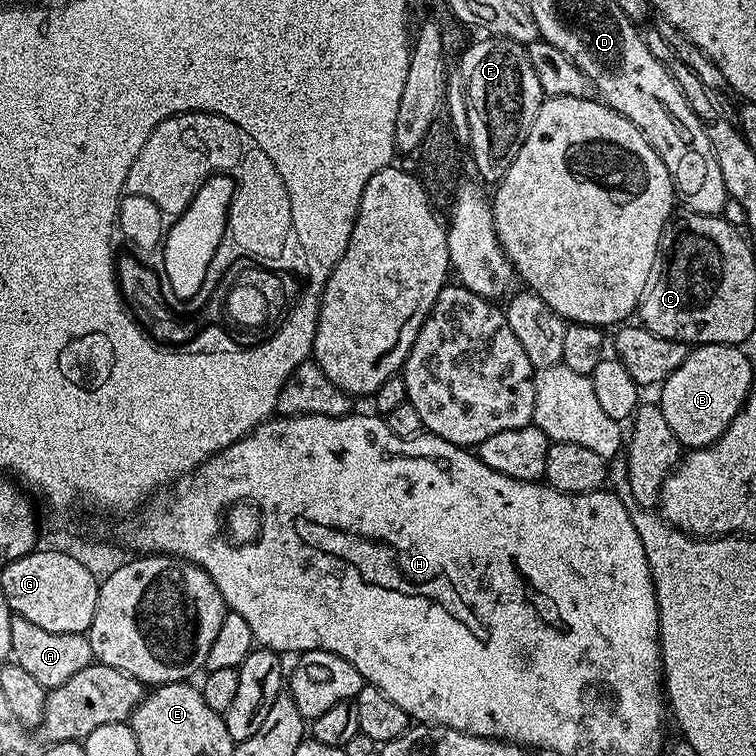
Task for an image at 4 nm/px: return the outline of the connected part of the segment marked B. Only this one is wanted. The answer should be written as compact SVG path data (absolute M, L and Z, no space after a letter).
M701 344L693 347L682 366L678 366L678 370L674 370L674 374L667 376L664 383L659 385L658 403L662 414L666 414L666 423L670 430L674 430L674 438L678 438L678 442L685 449L710 446L740 413L740 407L746 402L748 391L754 387L752 364L744 350L743 347L734 344Z

